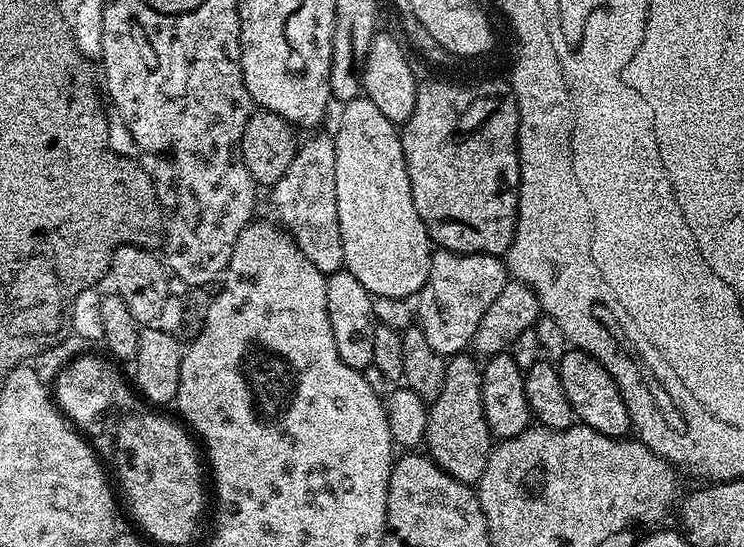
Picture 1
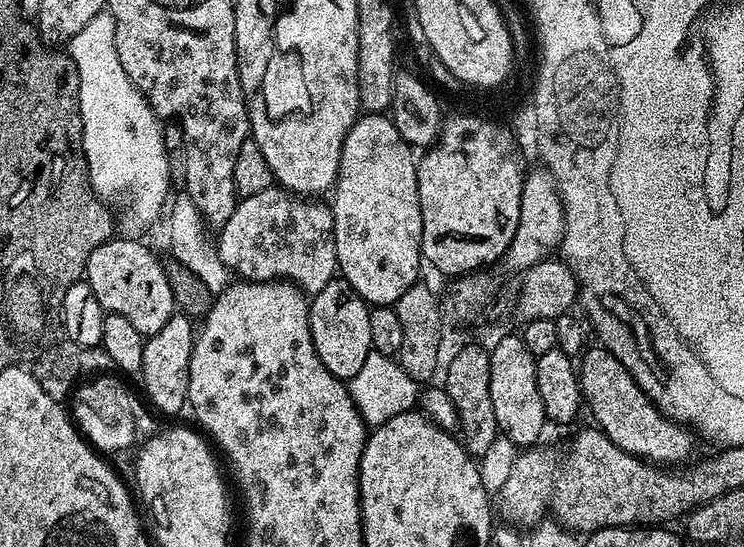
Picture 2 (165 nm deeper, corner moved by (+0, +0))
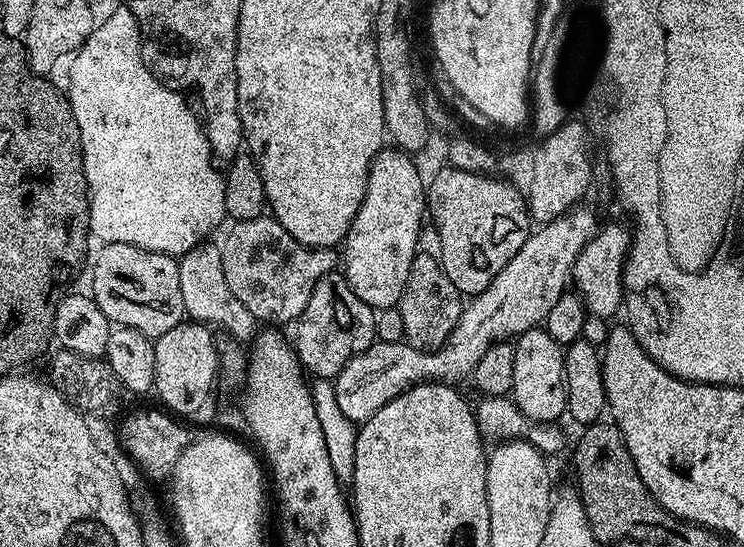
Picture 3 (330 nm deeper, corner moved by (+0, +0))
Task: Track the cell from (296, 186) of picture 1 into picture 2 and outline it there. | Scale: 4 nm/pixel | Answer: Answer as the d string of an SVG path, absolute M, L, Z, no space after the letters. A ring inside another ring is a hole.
M273 186L258 194L250 194L237 203L230 218L219 229L218 247L222 262L229 273L250 280L279 278L296 285L305 294L323 293L331 280L337 279L336 235L331 207L327 203L316 204L315 199L297 196L285 188Z

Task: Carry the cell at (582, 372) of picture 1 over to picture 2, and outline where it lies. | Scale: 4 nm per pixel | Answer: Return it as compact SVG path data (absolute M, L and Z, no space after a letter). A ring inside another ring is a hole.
M589 347L583 353L578 364L578 375L580 377L580 394L583 403L592 411L595 427L606 433L610 442L618 446L623 452L629 452L631 456L639 456L641 460L651 462L656 466L680 466L685 463L684 459L692 452L692 436L684 424L677 422L673 417L662 414L657 408L655 399L643 392L641 381L637 380L630 370L626 368L607 347Z

